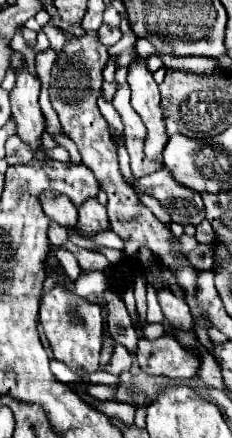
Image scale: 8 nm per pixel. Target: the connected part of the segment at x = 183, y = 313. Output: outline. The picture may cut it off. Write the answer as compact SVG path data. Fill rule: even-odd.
M168 288L158 292L158 304L160 304L164 316L170 320L170 324L174 324L178 328L186 328L186 330L190 330L194 326L188 304L182 298L174 296Z

